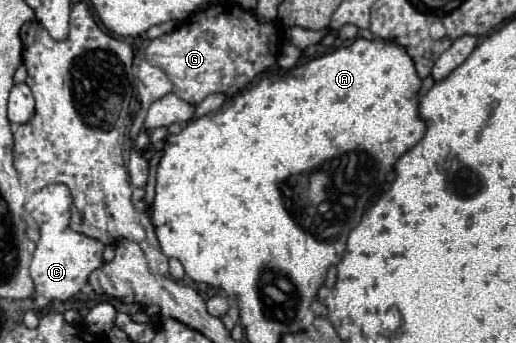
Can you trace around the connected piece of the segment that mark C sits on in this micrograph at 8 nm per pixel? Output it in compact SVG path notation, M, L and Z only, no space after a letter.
M49 184L25 200L25 210L29 212L29 216L35 222L41 222L41 238L37 240L37 248L31 260L31 278L35 292L45 296L47 300L69 300L87 284L89 274L105 264L105 244L69 228L71 204L71 192L65 184Z

